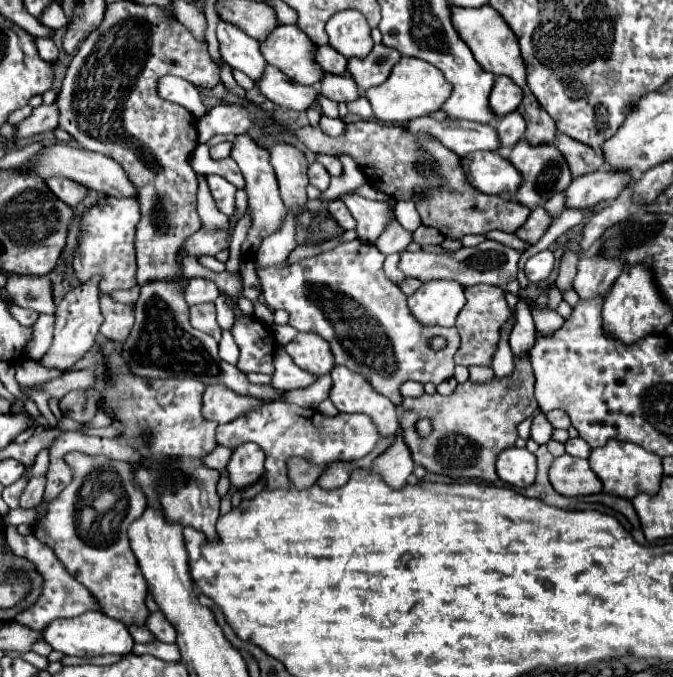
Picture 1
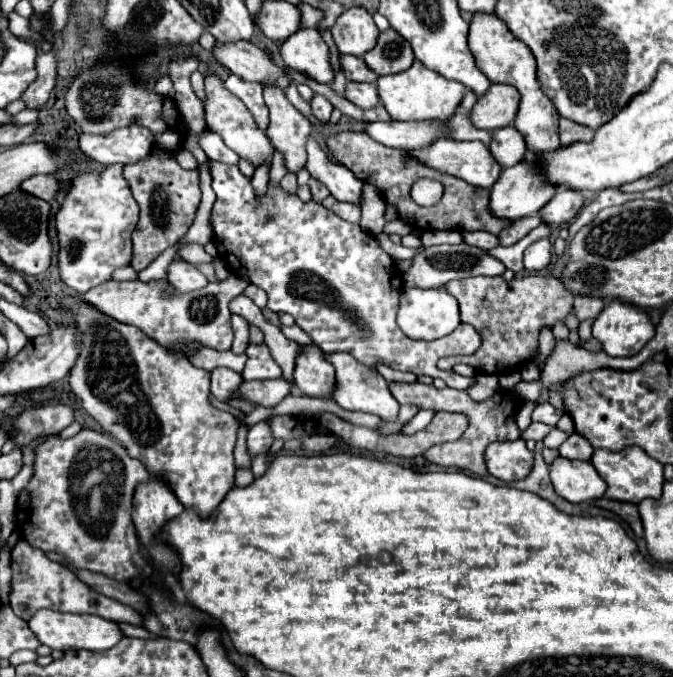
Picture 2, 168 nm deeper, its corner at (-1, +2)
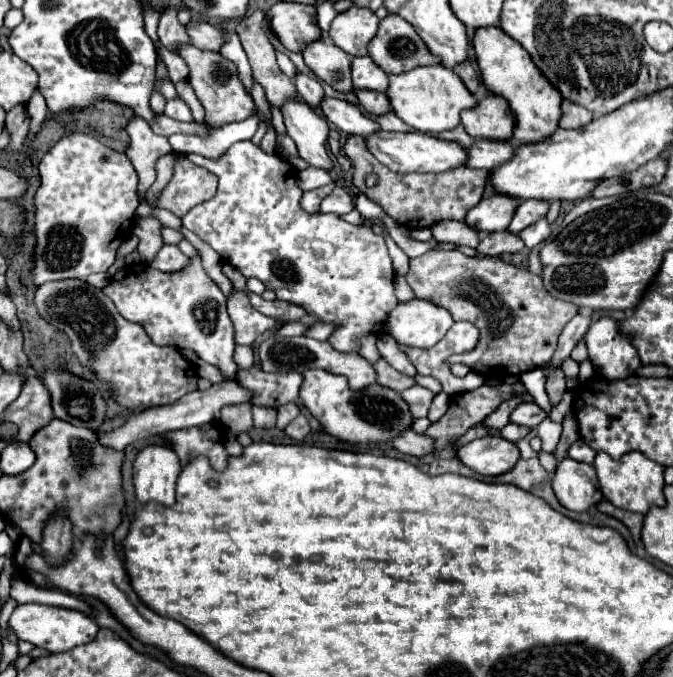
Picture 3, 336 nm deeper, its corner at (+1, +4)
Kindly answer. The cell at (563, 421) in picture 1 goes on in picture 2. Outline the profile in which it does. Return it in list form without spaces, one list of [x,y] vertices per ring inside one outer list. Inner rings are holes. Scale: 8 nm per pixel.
[[[546,402],[546,404],[538,404],[536,408],[534,408],[534,414],[532,414],[532,420],[534,422],[544,422],[544,424],[548,424],[548,426],[556,426],[558,424],[558,420],[562,418],[562,410],[558,410],[558,408],[554,408],[550,402]]]

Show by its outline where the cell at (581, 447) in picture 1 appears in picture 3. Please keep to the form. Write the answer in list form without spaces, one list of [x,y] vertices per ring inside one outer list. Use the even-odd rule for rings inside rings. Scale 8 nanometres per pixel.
[[[578,440],[578,442],[574,442],[574,444],[570,446],[568,456],[570,456],[570,458],[574,458],[574,460],[578,460],[578,462],[592,464],[592,462],[594,462],[594,458],[596,458],[596,452],[594,452],[590,446],[586,446],[586,444],[584,444],[584,440]]]

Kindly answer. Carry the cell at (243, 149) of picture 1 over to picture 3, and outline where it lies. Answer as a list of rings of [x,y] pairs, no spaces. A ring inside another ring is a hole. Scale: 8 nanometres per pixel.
[[[178,44],[178,56],[184,58],[190,74],[188,82],[194,88],[198,100],[202,102],[206,110],[206,122],[208,124],[226,124],[226,122],[240,122],[252,116],[256,104],[250,96],[250,92],[244,88],[244,84],[238,78],[238,68],[226,60],[220,52],[212,50],[200,50],[192,44]]]

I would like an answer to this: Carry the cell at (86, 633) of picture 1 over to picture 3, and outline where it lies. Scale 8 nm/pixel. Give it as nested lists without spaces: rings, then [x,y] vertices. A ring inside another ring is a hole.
[[[20,604],[12,612],[8,626],[16,634],[18,640],[26,640],[36,648],[44,648],[48,652],[68,652],[80,644],[88,644],[94,640],[96,632],[100,630],[98,624],[78,610],[58,608],[58,606],[42,606],[42,604]]]

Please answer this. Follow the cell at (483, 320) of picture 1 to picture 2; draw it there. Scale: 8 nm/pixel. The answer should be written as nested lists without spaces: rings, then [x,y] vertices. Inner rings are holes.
[[[530,274],[516,276],[506,282],[502,276],[476,276],[444,286],[460,304],[462,322],[474,326],[482,336],[482,346],[470,356],[452,356],[442,358],[442,368],[452,368],[454,364],[468,364],[476,372],[500,374],[506,372],[510,364],[522,364],[538,346],[538,332],[542,326],[554,326],[556,320],[564,320],[572,310],[572,294],[560,278]]]

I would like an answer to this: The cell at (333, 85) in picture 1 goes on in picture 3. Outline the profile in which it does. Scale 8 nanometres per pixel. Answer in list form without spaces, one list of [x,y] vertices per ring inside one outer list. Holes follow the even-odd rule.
[[[356,90],[356,96],[360,100],[360,104],[376,116],[388,114],[390,112],[390,104],[388,104],[388,96],[384,92],[366,92],[366,90]]]

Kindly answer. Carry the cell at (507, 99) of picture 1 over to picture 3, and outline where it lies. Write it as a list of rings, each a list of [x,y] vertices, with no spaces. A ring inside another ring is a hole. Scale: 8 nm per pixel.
[[[488,94],[476,108],[462,112],[462,126],[472,138],[486,140],[510,140],[514,118],[510,106],[500,96]]]

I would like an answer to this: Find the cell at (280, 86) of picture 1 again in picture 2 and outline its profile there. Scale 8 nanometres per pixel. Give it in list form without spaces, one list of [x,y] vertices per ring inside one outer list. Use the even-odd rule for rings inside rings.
[[[236,42],[234,46],[218,46],[214,50],[214,58],[226,66],[232,74],[258,82],[262,86],[274,86],[280,90],[288,90],[290,78],[288,68],[272,62],[264,50],[254,46],[252,42]]]

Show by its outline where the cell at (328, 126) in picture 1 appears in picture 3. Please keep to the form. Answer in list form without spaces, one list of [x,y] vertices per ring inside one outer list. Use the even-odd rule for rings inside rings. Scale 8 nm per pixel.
[[[298,72],[294,76],[294,86],[296,86],[298,94],[306,100],[306,104],[310,104],[312,108],[318,108],[318,100],[322,100],[324,90],[322,90],[322,84],[316,78]]]

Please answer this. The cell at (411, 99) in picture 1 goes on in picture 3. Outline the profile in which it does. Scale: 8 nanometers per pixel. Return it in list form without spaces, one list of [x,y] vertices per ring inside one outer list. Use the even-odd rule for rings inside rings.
[[[422,66],[404,74],[396,74],[396,76],[392,74],[388,78],[390,78],[390,86],[386,94],[392,110],[396,112],[398,118],[402,118],[408,126],[412,126],[418,132],[436,134],[436,132],[452,130],[460,124],[460,112],[474,108],[478,104],[478,100],[474,98],[474,94],[468,92],[460,76],[456,76],[450,68],[444,66]]]

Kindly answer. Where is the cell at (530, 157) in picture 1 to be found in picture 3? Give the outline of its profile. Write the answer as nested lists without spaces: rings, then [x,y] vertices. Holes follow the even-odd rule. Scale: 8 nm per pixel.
[[[490,196],[486,200],[480,200],[480,204],[466,214],[466,226],[472,226],[476,232],[486,234],[506,230],[514,208],[514,200],[506,200],[506,196]]]

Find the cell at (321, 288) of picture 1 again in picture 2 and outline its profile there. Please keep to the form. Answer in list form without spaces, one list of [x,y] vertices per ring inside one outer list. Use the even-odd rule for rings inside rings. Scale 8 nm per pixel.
[[[212,162],[212,178],[212,188],[216,192],[216,202],[212,208],[212,228],[218,240],[216,248],[220,252],[220,258],[226,260],[228,266],[232,266],[232,272],[234,268],[238,268],[238,274],[248,276],[252,284],[260,286],[268,294],[268,308],[274,312],[290,314],[294,322],[326,354],[348,352],[364,366],[376,368],[378,364],[386,364],[394,370],[414,372],[416,376],[426,374],[432,378],[442,378],[450,388],[458,390],[466,390],[474,382],[474,378],[464,378],[452,370],[438,368],[438,360],[442,356],[472,354],[478,350],[480,336],[472,326],[458,324],[452,334],[432,342],[412,340],[398,328],[396,312],[402,278],[400,272],[394,270],[396,262],[380,248],[372,234],[360,230],[358,224],[344,222],[342,218],[326,210],[320,202],[304,204],[298,196],[290,196],[282,188],[268,188],[268,194],[262,200],[254,198],[252,184],[240,174],[238,166]]]

